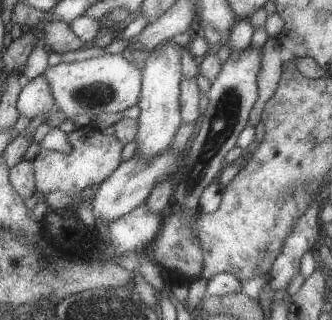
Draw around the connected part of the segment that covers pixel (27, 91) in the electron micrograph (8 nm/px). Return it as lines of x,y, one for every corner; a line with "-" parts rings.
43,74
34,77
31,81
23,82
18,93
16,108
19,117
23,116
29,120
52,111
53,97

